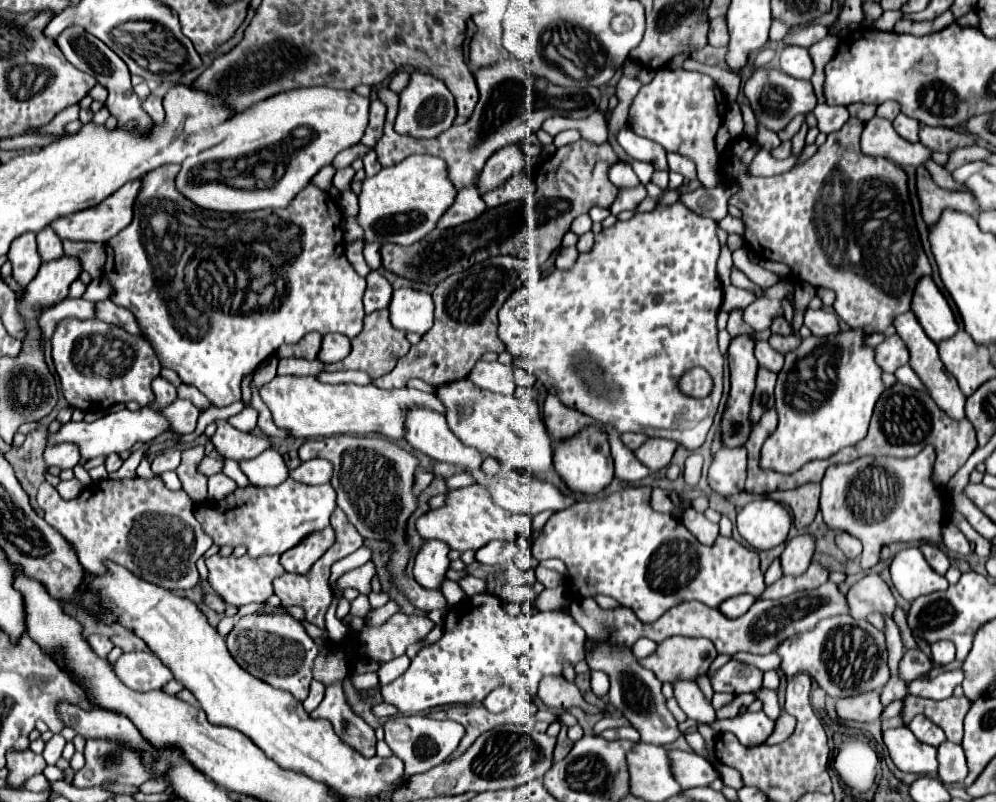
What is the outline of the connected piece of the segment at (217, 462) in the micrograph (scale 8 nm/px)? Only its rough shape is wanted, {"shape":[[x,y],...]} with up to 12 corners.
{"shape":[[204,457],[198,471],[206,477],[222,471],[222,459]]}

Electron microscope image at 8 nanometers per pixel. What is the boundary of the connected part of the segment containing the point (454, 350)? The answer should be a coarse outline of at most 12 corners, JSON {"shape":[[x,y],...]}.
{"shape":[[500,255],[436,285],[434,325],[380,389],[468,377],[502,353],[498,309],[524,283]]}

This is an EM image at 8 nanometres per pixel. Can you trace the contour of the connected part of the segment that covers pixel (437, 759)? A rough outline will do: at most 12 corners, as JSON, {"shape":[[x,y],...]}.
{"shape":[[396,715],[384,741],[406,763],[406,779],[458,749],[458,723]]}

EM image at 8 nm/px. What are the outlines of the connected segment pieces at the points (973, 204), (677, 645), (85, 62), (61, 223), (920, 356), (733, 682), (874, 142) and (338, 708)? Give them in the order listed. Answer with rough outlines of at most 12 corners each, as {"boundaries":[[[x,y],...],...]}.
{"boundaries":[[[918,167],[922,217],[928,227],[944,209],[976,215],[980,205],[972,193],[938,187],[924,167]],[[668,637],[640,659],[666,683],[704,675],[710,641]],[[72,25],[56,39],[64,57],[108,89],[118,127],[154,127],[126,63],[100,39]],[[140,181],[56,219],[62,241],[106,243],[132,221]],[[912,311],[896,319],[910,367],[954,421],[966,397]],[[730,659],[708,671],[714,691],[732,695],[762,687],[762,671]],[[890,121],[864,125],[864,155],[918,167],[930,157],[922,143],[908,143]],[[342,681],[312,717],[328,719],[344,743],[376,755],[374,729],[352,713]]]}

